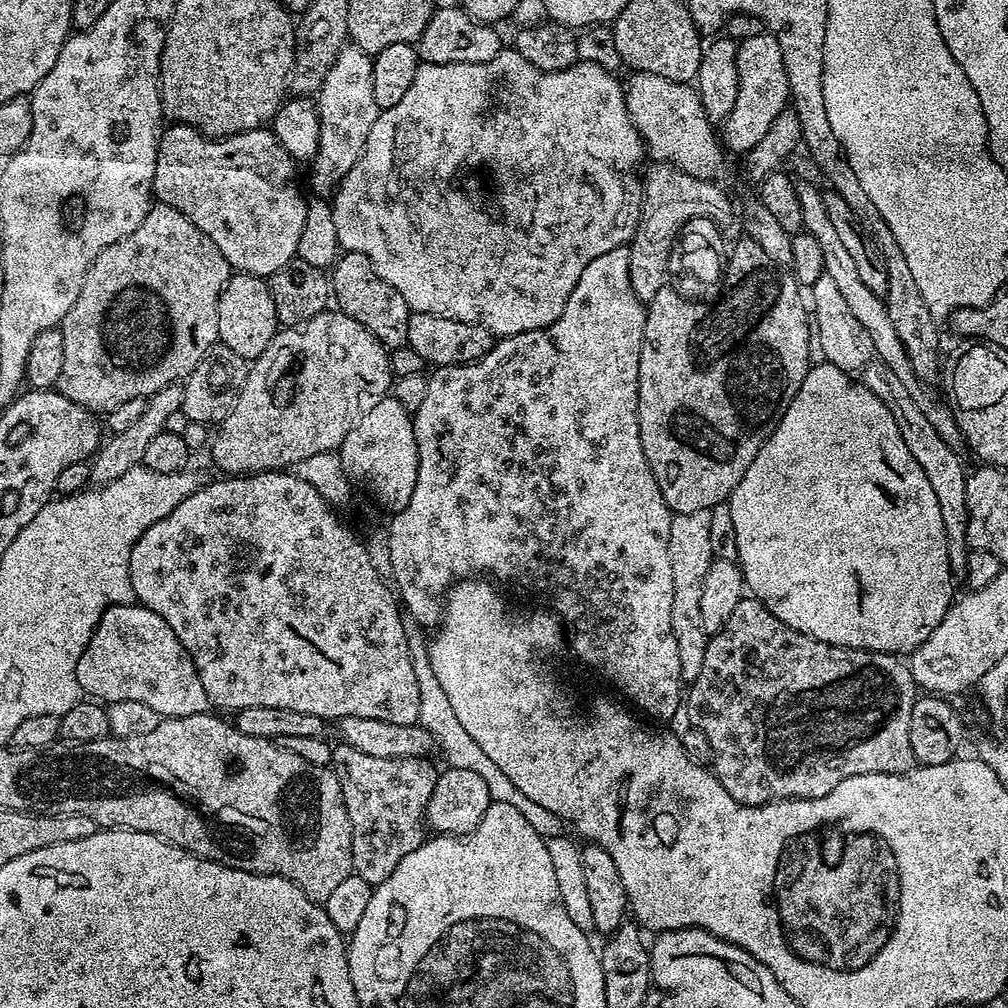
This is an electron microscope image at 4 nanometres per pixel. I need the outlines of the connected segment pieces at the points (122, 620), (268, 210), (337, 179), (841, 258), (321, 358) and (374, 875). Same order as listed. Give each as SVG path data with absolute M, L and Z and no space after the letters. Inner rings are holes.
M139 602L115 604L102 614L82 658L78 658L78 682L89 697L105 705L114 702L146 702L162 718L189 716L209 711L206 690L202 690L202 678L190 658L190 654L178 642L178 634L166 626L166 622L154 610Z
M172 122L160 136L152 191L159 203L168 204L190 218L190 222L194 222L194 226L198 226L198 230L222 250L222 258L226 258L237 273L267 278L297 259L298 238L302 238L308 200L300 193L296 168L297 161L267 127L223 138L209 138L189 124Z
M346 46L334 58L334 66L326 74L318 95L315 97L318 110L318 150L310 162L312 168L312 193L316 198L331 198L336 194L336 187L350 174L354 162L370 138L370 126L379 118L382 109L374 102L374 70L372 57L360 48Z
M803 182L797 183L796 192L800 195L800 205L802 206L803 231L814 234L818 246L822 246L826 275L834 278L834 282L838 285L838 291L850 305L854 318L858 318L858 322L862 322L866 334L870 334L870 338L874 338L874 347L877 348L878 354L882 354L882 362L886 362L886 366L890 366L890 370L894 370L894 374L898 374L902 386L906 386L906 390L914 398L914 402L922 410L922 414L926 414L926 422L930 422L930 426L934 426L934 430L938 430L942 442L946 442L951 448L959 449L962 444L962 437L956 425L956 419L952 417L952 411L948 409L947 403L940 401L939 404L930 393L920 389L922 381L910 366L910 358L906 358L902 338L898 338L898 333L894 331L894 322L890 322L888 305L884 303L882 297L873 294L862 283L862 278L858 275L858 265L854 263L853 256L842 247L842 238L835 232L833 224L830 223L830 214L826 214L824 192L821 189L816 189L812 184L803 184Z
M325 310L301 324L281 327L270 342L270 346L262 350L258 359L251 361L246 382L234 402L234 410L230 410L230 414L221 420L215 429L210 441L212 460L224 471L221 472L224 474L255 474L265 470L288 470L299 464L301 460L310 458L310 454L337 451L346 434L350 434L350 430L354 430L354 426L360 421L360 413L370 410L370 406L374 406L379 400L389 395L393 383L392 357L389 349L385 348L382 342L378 342L378 338L374 338L374 334L370 334L370 330L362 326L362 322L354 322L354 318L350 318L346 313L339 310Z
M343 742L333 747L330 767L342 786L342 798L352 827L352 871L366 878L368 884L375 886L390 878L394 866L398 866L410 850L418 850L418 846L424 844L424 811L440 777L432 762L422 756L374 758Z

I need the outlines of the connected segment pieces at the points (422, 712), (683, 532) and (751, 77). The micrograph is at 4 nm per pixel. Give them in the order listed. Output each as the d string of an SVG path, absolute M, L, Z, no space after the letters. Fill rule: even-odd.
M409 616L404 617L403 630L406 633L407 649L410 650L414 678L417 679L418 685L419 718L417 723L430 733L435 747L439 752L441 750L446 760L444 762L454 769L472 770L474 774L482 778L482 782L486 783L486 788L493 803L504 802L508 806L514 807L544 839L563 835L566 830L564 820L551 813L546 807L539 805L538 802L531 801L526 794L522 793L522 790L518 790L518 786L514 786L514 782L510 782L510 778L506 777L506 774L502 774L502 770L498 766L494 766L494 762L490 758L486 758L482 746L478 745L478 742L475 742L474 738L471 738L470 734L463 729L462 722L458 719L458 714L454 713L451 703L446 702L446 693L443 691L442 686L439 685L438 678L434 675L434 670L430 667L428 638L425 631L415 619Z
M694 510L690 514L673 515L670 526L670 571L674 577L674 602L670 605L670 626L674 642L678 642L678 663L682 666L680 679L684 682L698 678L698 670L702 670L702 661L706 659L706 646L710 634L702 626L702 582L706 582L706 574L713 559L710 550L710 511Z
M765 30L754 38L739 41L738 45L738 100L722 123L722 144L729 153L732 151L746 154L754 150L754 146L758 146L762 138L766 138L766 130L770 130L770 126L774 126L774 122L789 107L790 97L786 82L786 66L782 62L782 46L778 46L771 32Z

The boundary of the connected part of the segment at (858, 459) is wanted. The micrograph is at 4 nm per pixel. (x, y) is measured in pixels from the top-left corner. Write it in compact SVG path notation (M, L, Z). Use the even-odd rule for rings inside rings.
M830 363L809 367L806 378L794 394L794 402L786 406L786 414L778 422L778 426L768 435L768 440L760 447L754 462L750 462L750 470L742 474L742 482L727 499L730 515L734 518L734 534L738 542L738 563L744 575L747 591L755 599L760 600L786 626L798 630L815 640L821 640L834 646L861 648L871 652L890 652L893 654L910 654L930 634L934 634L934 626L942 622L948 607L954 603L952 596L952 579L954 573L948 561L948 539L942 522L942 514L938 510L938 498L930 486L922 466L918 466L918 458L910 454L906 442L902 442L902 433L898 430L898 422L894 422L894 414L866 386L851 380L842 370Z

